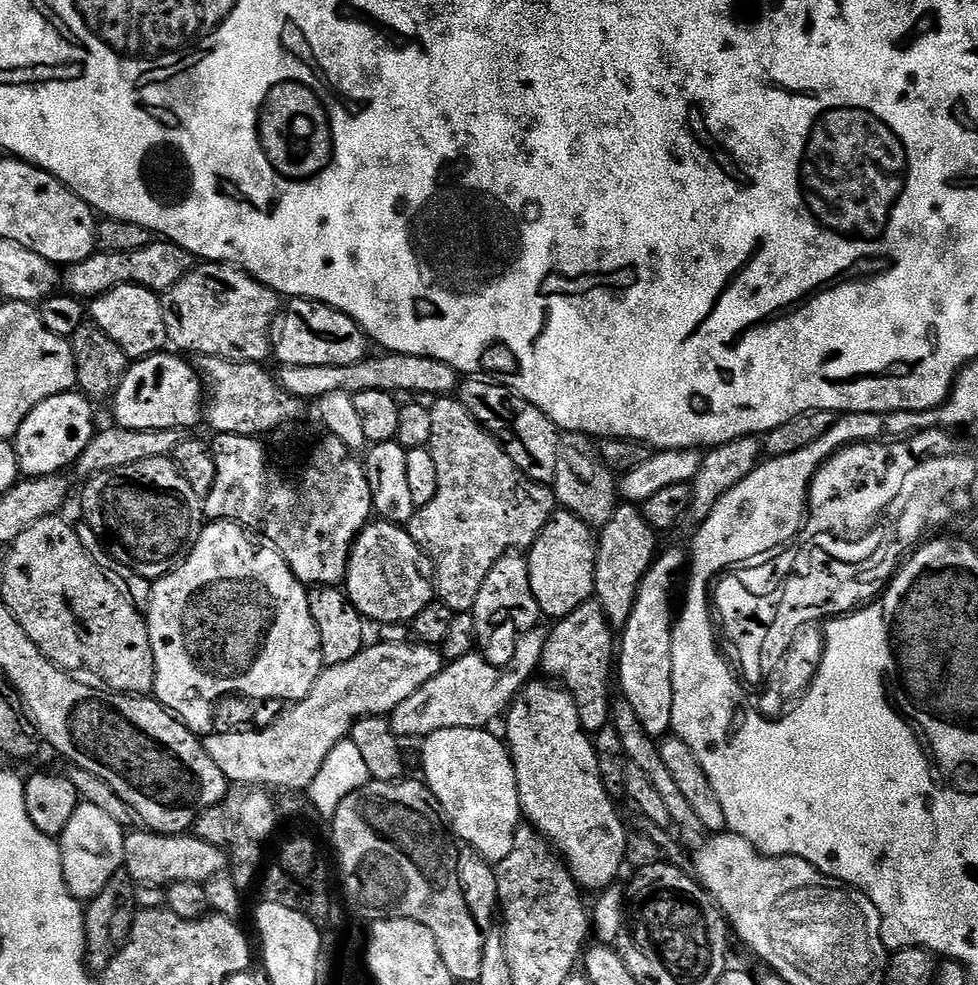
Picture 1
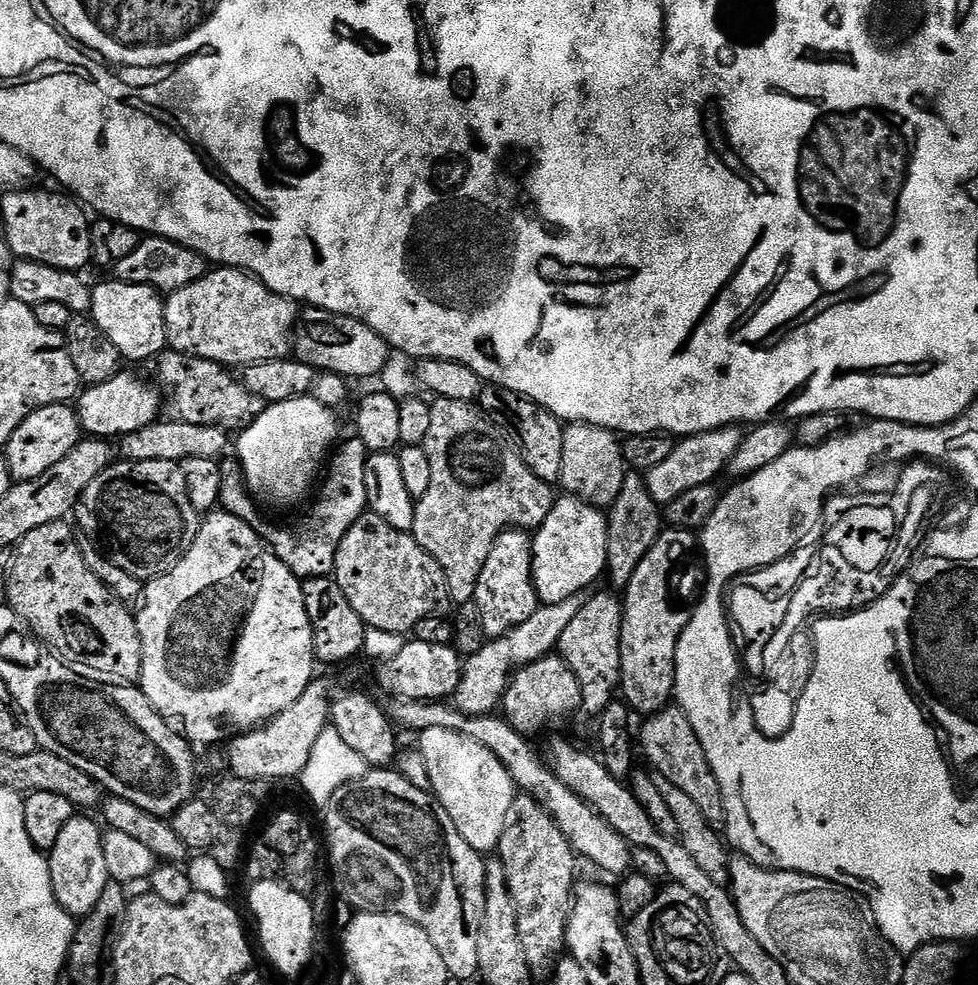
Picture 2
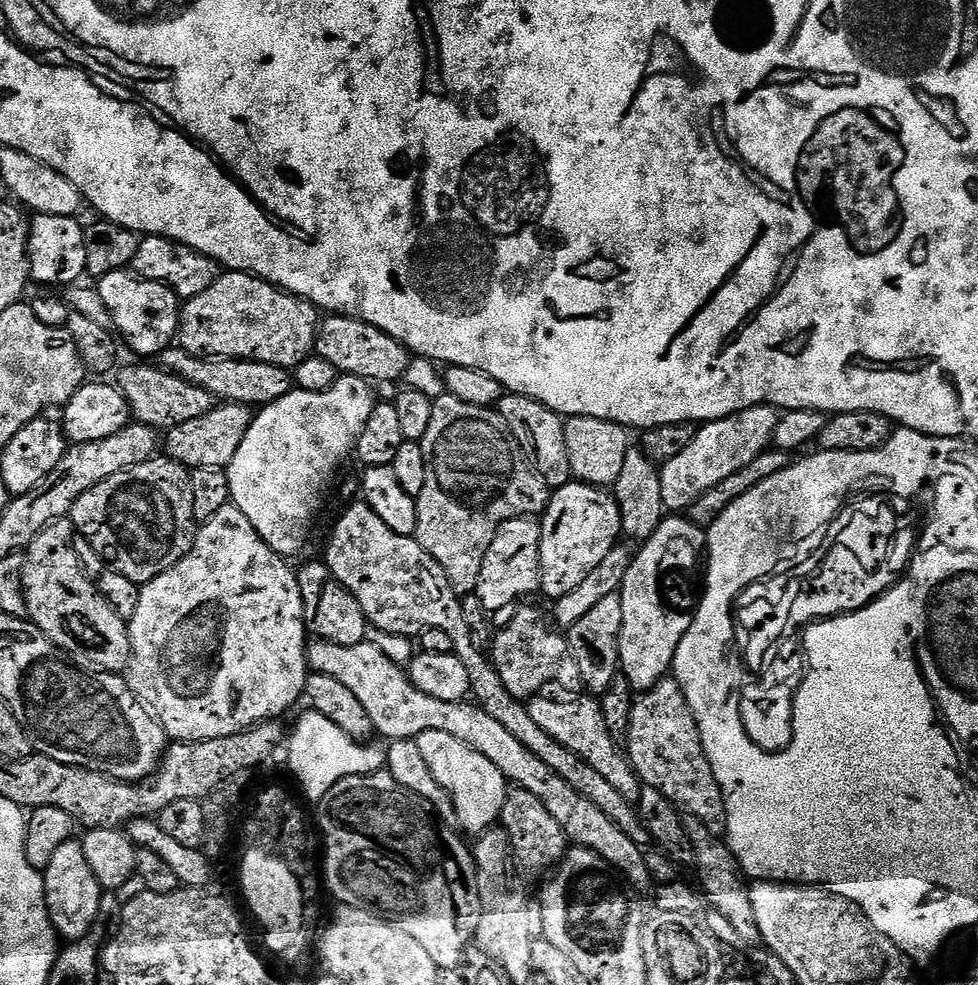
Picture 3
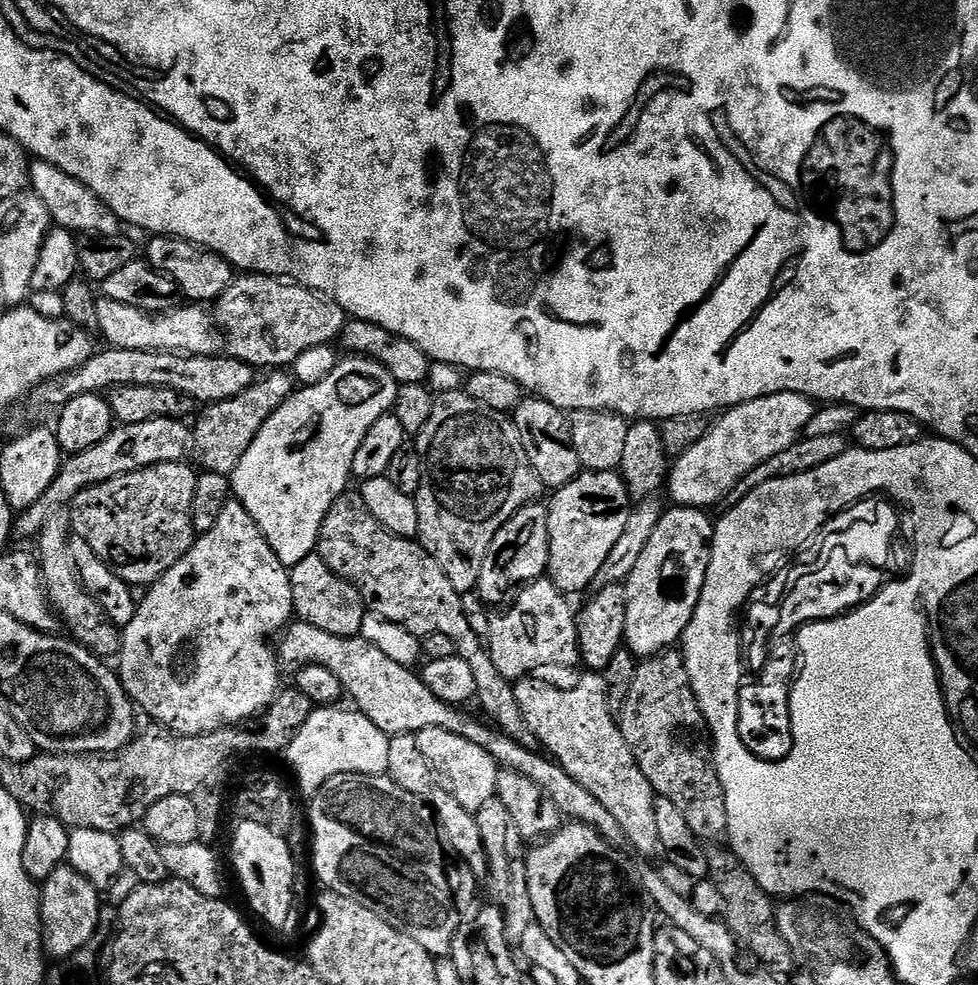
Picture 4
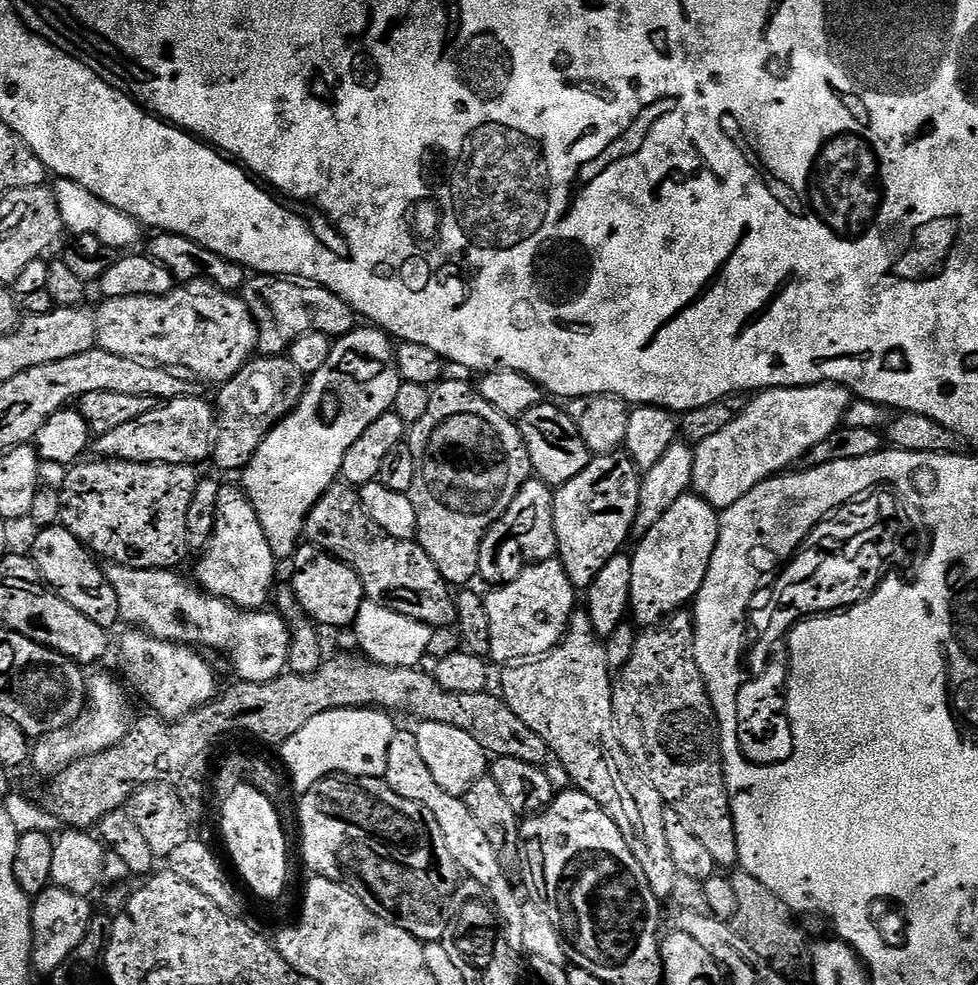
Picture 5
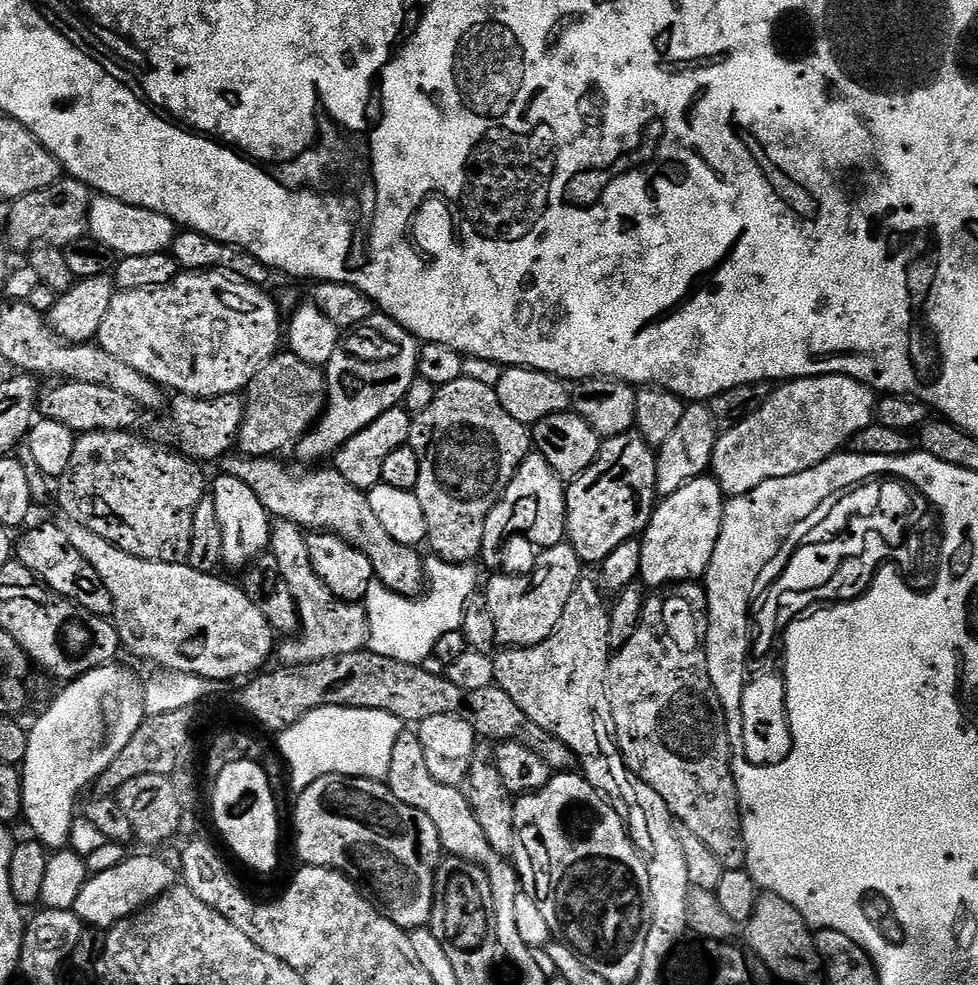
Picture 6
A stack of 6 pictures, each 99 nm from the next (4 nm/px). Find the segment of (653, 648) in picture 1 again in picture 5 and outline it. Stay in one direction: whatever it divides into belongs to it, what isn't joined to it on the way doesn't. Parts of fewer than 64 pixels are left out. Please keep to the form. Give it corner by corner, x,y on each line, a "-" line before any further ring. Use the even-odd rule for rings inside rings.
689,494
678,498
666,514
644,536
639,537
636,552
631,553
632,573
630,574
630,616
637,625
655,626
667,620
673,612
679,612
695,601
702,590
702,582
706,582
706,570
710,570
710,558
714,558
714,550
720,537
721,513
711,508
700,496

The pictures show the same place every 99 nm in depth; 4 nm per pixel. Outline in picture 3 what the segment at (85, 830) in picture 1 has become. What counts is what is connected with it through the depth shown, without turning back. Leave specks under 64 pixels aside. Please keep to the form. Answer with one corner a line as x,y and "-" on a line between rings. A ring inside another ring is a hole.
76,838
62,842
54,858
50,858
50,866
42,870
42,875
46,906
52,924
56,927
57,937
64,939
65,936
68,942
81,940
94,926
96,916
100,913
102,895
98,878
94,878
94,870
90,868
90,862
86,862
83,843

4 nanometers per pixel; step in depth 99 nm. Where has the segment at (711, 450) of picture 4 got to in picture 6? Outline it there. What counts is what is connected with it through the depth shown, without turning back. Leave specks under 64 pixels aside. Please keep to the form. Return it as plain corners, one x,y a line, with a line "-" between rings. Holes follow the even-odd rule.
805,376
781,383
767,402
750,414
750,418
717,435
711,475
716,477
725,497
731,498
754,490
767,480
810,470
837,455
859,432
875,421
877,399
873,389
849,376

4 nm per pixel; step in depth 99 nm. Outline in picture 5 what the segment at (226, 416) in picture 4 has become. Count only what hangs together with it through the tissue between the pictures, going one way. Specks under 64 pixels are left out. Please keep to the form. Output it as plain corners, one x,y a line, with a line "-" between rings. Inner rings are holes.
287,355
253,358
234,374
234,378
219,385
220,393
214,399
216,414
216,443
214,461
224,472
236,472
247,468
258,446
277,422
293,412
304,397
306,373
298,370

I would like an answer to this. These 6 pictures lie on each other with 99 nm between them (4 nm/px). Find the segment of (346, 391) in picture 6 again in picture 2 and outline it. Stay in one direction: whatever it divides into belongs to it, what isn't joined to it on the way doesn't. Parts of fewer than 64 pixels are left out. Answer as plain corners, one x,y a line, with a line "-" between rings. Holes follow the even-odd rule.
311,394
267,405
261,416
239,433
240,441
234,444
234,456
240,461
248,491
261,501
273,500
276,504
292,504
302,499
312,483
314,488
334,445
341,439
336,415

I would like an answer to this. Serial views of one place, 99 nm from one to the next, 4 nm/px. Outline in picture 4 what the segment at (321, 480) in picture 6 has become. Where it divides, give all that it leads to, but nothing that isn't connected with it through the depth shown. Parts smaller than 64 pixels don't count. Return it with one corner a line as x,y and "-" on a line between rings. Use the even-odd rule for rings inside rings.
349,490
338,498
338,502
334,502
334,506
330,506
330,512
326,514
322,522
316,552
326,562
326,566
330,566
330,570
340,573
343,580
349,580
360,591
365,605
380,619
402,626
418,638
429,632
449,636
456,644
456,655
468,663
470,670
474,670
475,699
480,700
481,710
479,711
495,727
505,732
510,738
517,740
518,743
529,746
537,743
536,735
526,726
526,718
522,718
522,710
518,710
518,698
513,681
502,678
502,674
498,674
498,666
494,666
485,641
478,634
474,634
474,630
470,630
470,622
466,622
466,614
462,610
460,601
461,593
456,592
454,586
450,586
450,578
446,578
442,566
438,566
438,562
420,543
407,536
390,534
378,523
374,514
370,514
359,491

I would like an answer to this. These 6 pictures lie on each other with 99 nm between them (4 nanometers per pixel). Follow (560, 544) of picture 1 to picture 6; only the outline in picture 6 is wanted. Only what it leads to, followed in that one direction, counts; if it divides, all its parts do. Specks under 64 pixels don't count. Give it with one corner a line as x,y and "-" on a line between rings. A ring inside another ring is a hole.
633,430
617,436
609,436
600,445
600,453
581,476
571,481
566,488
566,533
567,543
585,565
599,566
622,542
635,540
652,520
652,510
658,503
656,495
656,452
646,443
640,433

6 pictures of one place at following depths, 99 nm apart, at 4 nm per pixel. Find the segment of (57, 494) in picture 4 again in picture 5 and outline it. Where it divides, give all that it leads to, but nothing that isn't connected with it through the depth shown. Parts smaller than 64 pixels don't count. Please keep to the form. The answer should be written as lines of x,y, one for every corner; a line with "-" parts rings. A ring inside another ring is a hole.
197,394
175,396
163,406
157,406
142,414
142,418
134,418
134,422
126,422
114,430
99,433
94,440
95,455
100,458
114,460
133,460
136,464
191,464
200,466
204,459
211,457
216,443
216,414
211,403
208,404

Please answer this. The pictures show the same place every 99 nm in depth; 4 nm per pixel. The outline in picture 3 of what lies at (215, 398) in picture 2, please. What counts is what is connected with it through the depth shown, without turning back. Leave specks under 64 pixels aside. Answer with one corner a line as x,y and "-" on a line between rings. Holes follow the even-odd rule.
136,363
140,364
128,364
124,369
121,367
115,373
117,376
114,376
120,393
128,403
131,419
135,423
157,430
167,430
174,426
182,426
182,422
190,422
190,418
202,418
202,414
206,414
214,407
213,396
202,390
202,386
194,386
186,382
186,378
175,376
155,363

